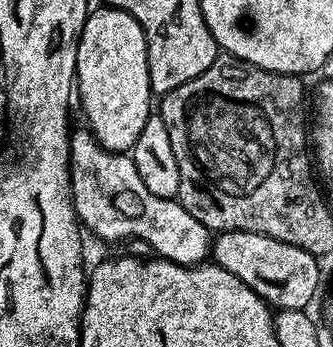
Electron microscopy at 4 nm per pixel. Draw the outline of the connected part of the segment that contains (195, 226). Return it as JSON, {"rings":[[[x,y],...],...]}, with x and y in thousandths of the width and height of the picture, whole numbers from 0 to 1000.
{"rings":[[[219,366],[204,395],[210,481],[216,487],[216,588],[228,599],[228,628],[267,671],[294,686],[342,697],[381,697],[393,689],[423,692],[459,712],[471,741],[526,761],[583,764],[622,752],[631,738],[631,663],[541,591],[538,573],[502,576],[474,571],[474,559],[450,559],[414,513],[414,490],[402,478],[393,447],[369,438],[324,438],[285,398],[261,366]]]}

